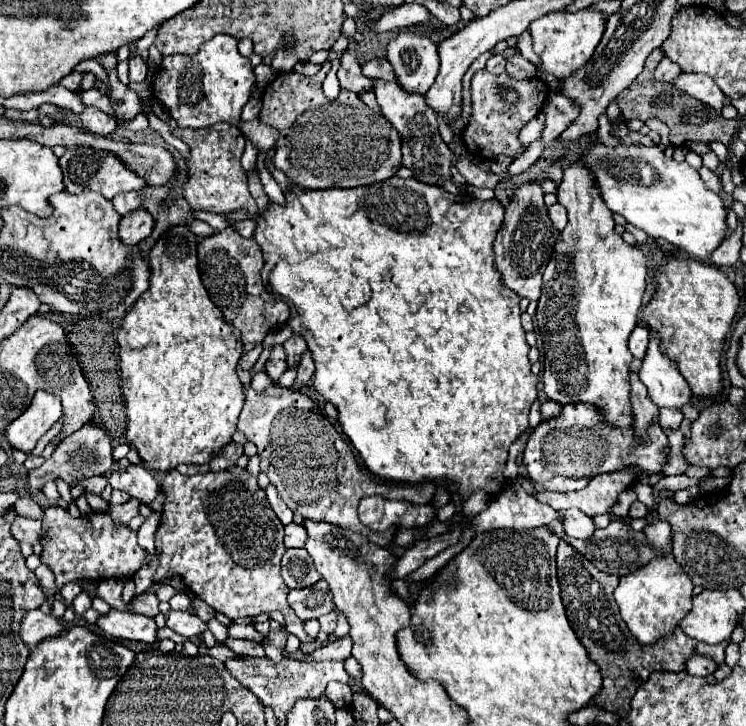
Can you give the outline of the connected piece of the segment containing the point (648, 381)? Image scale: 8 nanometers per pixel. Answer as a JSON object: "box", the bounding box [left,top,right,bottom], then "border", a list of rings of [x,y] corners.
{"box":[640,332,692,410],"border":[[[656,332],[650,336],[650,346],[640,368],[640,380],[648,388],[648,394],[658,408],[682,410],[692,402],[692,390],[686,380],[682,380],[676,364],[670,362],[668,356],[662,356],[660,338]]]}

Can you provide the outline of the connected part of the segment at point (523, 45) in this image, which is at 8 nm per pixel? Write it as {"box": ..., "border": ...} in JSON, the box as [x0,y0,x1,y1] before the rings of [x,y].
{"box":[518,32,538,64],"border":[[[522,32],[518,36],[518,48],[522,50],[522,56],[534,64],[538,64],[538,56],[534,56],[534,50],[532,50],[532,40],[530,40],[530,32]]]}

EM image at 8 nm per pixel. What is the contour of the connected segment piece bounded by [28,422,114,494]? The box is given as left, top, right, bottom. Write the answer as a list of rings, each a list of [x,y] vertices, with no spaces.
[[[90,422],[86,426],[82,426],[80,430],[76,430],[74,434],[66,436],[54,450],[52,458],[48,458],[42,466],[34,468],[28,472],[28,492],[30,494],[38,494],[42,484],[54,478],[64,478],[66,482],[72,480],[82,480],[82,478],[90,478],[90,476],[102,476],[106,474],[114,464],[112,458],[112,446],[108,442],[100,444],[100,426],[96,422]]]

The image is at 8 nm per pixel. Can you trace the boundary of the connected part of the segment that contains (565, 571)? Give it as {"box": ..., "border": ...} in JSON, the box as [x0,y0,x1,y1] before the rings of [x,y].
{"box":[556,540,728,700],"border":[[[560,540],[556,564],[558,564],[558,580],[560,580],[560,590],[562,590],[562,602],[564,602],[570,626],[574,628],[576,636],[580,638],[584,648],[588,650],[590,658],[602,670],[604,684],[602,684],[602,690],[596,696],[596,700],[632,700],[638,686],[642,686],[652,672],[686,670],[684,662],[694,652],[712,656],[716,660],[716,664],[724,662],[724,650],[728,644],[718,644],[718,646],[710,648],[698,640],[692,640],[690,636],[684,636],[684,632],[678,628],[672,632],[672,636],[668,636],[666,640],[660,640],[660,644],[642,646],[626,628],[624,620],[620,618],[618,606],[612,598],[614,588],[618,586],[616,574],[600,572],[588,558],[584,558],[566,540]]]}

